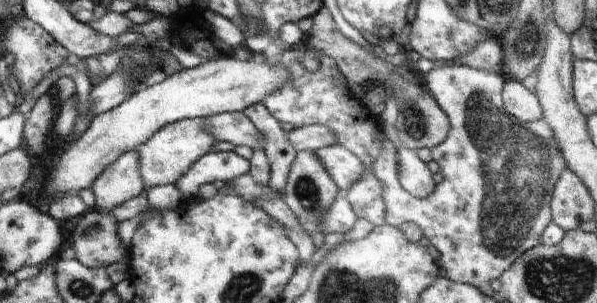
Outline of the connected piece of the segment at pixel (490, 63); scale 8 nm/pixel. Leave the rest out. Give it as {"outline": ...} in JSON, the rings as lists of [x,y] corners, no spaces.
{"outline":[[[498,37],[485,40],[477,47],[467,53],[466,56],[458,60],[462,65],[466,65],[478,70],[490,71],[504,74],[503,48]]]}

